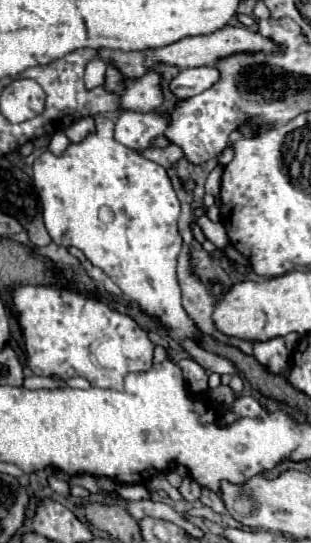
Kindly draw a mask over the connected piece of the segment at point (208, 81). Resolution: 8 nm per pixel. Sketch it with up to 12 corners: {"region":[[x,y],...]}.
{"region":[[213,66],[181,70],[169,90],[191,98],[219,80]]}

